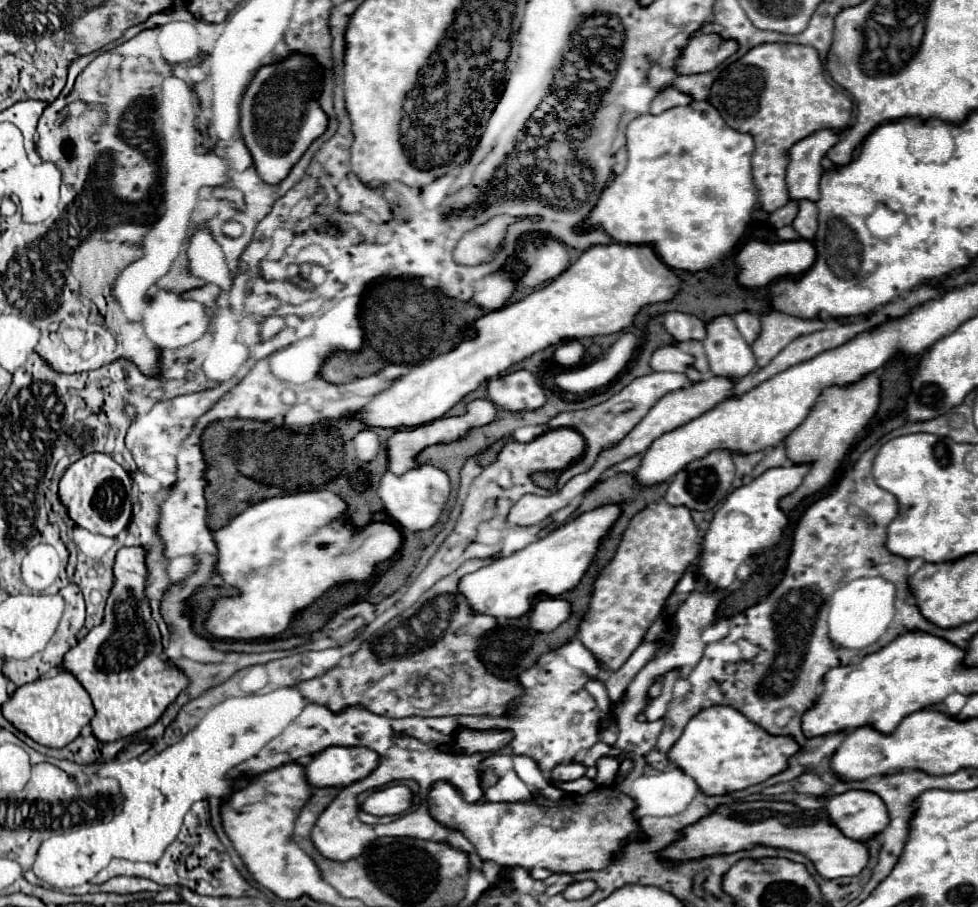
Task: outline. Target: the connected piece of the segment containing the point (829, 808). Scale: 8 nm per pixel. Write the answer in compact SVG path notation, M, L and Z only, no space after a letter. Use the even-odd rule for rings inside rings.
M847 791L829 797L823 811L831 825L855 841L867 841L887 827L887 807L869 791Z

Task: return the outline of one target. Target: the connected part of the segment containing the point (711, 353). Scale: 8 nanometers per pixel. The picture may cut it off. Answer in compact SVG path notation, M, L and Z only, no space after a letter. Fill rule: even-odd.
M717 315L705 323L707 337L703 339L705 353L715 377L739 381L755 367L751 345L739 333L731 315Z

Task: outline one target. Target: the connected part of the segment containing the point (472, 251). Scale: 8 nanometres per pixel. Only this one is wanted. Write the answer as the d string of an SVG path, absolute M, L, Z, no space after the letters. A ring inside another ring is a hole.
M497 215L483 227L469 231L455 247L455 261L459 265L479 265L487 259L493 259L501 239L505 237L505 229L513 223L515 217L511 215Z

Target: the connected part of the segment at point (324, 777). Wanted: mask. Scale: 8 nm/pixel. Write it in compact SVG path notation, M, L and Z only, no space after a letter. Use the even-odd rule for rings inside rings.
M327 747L305 765L313 787L347 787L367 777L379 765L379 755L367 747Z

